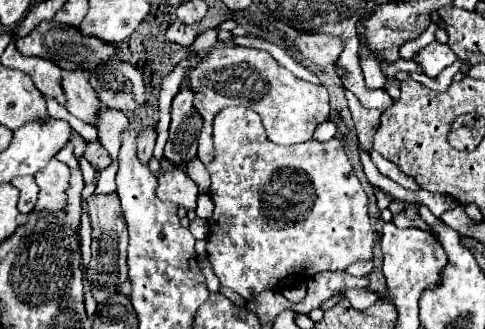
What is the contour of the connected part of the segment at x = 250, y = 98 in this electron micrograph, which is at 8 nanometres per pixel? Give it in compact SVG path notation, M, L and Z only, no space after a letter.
M213 47L195 67L187 71L187 83L193 91L193 107L203 117L199 135L199 159L211 163L213 151L213 117L223 107L241 105L253 109L265 127L267 139L277 145L293 145L313 139L319 123L329 119L329 95L325 87L311 85L281 67L269 53L249 47Z

